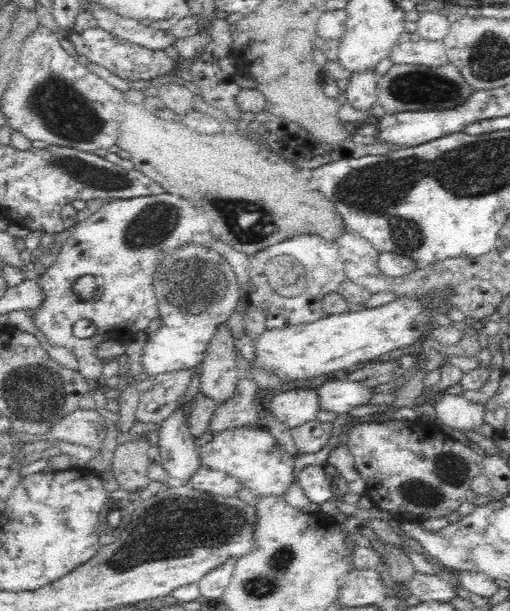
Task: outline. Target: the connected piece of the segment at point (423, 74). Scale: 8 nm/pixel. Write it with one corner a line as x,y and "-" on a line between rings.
450,62
437,67
414,64
393,64
390,70
377,80
376,104
387,114
408,112
408,110
446,110
456,108
468,100
475,90
462,78
458,67

